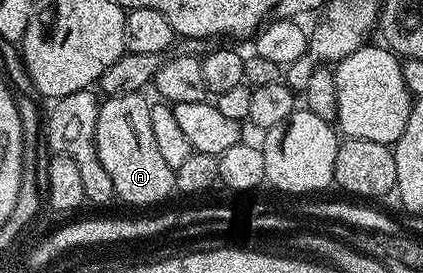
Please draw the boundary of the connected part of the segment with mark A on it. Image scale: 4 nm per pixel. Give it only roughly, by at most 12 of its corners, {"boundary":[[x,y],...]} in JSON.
{"boundary":[[141,93],[99,105],[96,152],[119,199],[175,193]]}

